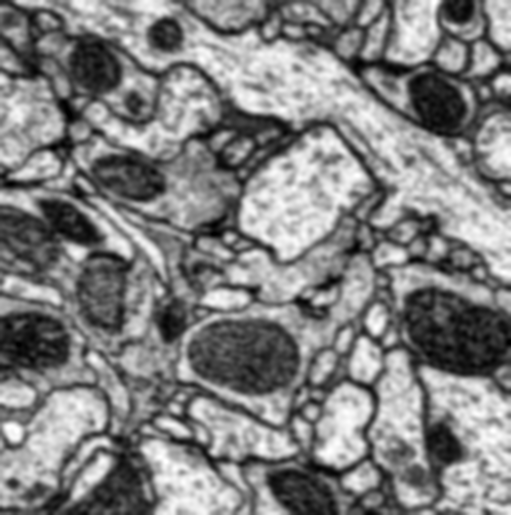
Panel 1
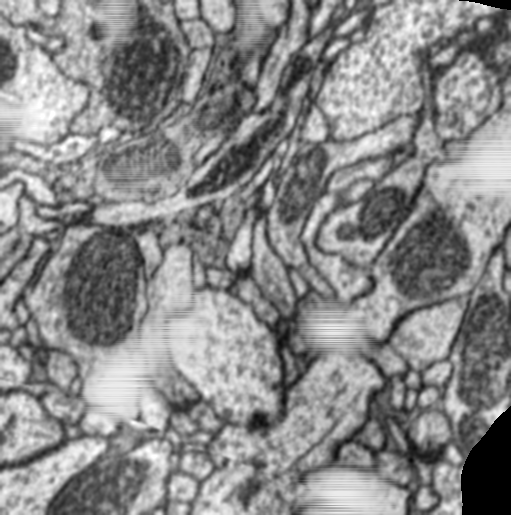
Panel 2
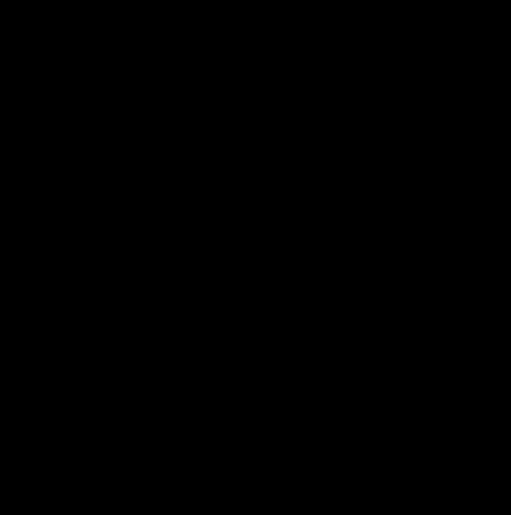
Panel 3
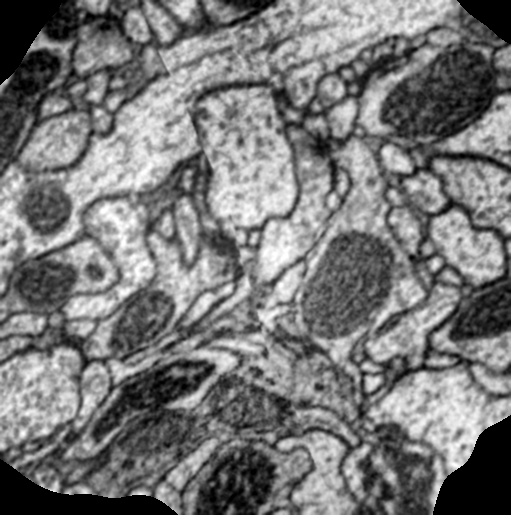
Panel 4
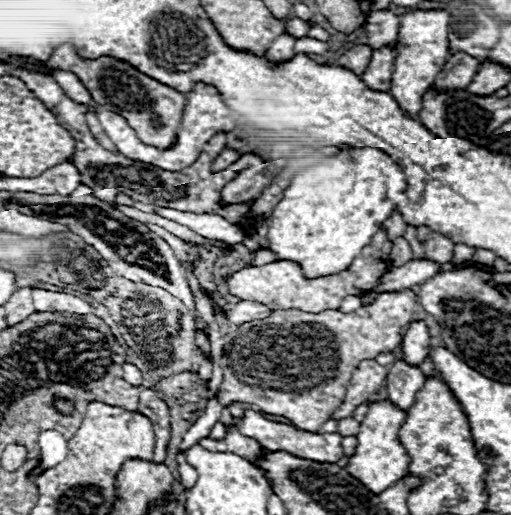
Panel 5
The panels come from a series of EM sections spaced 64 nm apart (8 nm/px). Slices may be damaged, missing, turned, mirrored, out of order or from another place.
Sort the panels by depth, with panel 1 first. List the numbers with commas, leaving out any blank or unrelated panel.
1, 4, 5, 2

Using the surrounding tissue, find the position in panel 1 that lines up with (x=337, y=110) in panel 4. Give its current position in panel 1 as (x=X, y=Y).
(x=386, y=251)

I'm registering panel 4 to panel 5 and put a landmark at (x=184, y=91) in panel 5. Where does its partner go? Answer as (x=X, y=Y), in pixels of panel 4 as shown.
(x=88, y=231)

